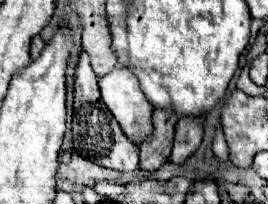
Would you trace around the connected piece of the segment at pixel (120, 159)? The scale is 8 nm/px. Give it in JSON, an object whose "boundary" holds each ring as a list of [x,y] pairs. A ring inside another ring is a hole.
{"boundary":[[[82,50],[78,64],[76,64],[76,74],[74,74],[74,118],[72,118],[72,136],[74,136],[74,148],[80,152],[84,158],[118,170],[118,172],[134,172],[138,168],[138,148],[120,132],[120,126],[116,120],[110,116],[106,104],[102,102],[100,88],[96,74],[90,66],[88,54]]]}

